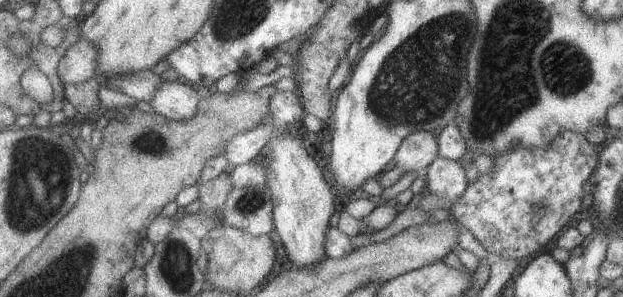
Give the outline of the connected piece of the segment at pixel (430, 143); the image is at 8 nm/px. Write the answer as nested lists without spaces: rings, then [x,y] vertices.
[[[424,130],[409,133],[393,157],[393,166],[399,167],[401,171],[415,171],[423,175],[439,156],[437,136],[437,132]]]

